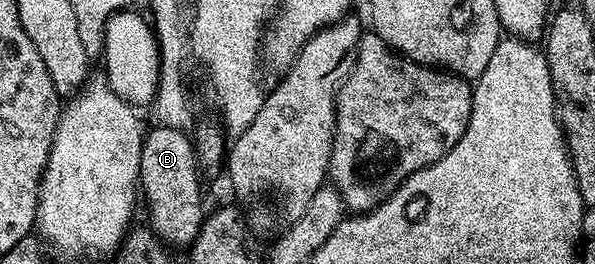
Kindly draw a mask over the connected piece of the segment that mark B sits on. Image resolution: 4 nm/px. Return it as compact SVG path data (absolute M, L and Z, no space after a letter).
M165 124L147 129L146 139L142 145L142 155L140 156L140 190L144 195L144 202L150 205L149 229L153 230L167 247L174 246L189 247L196 240L204 221L202 214L202 182L198 179L200 167L198 165L198 155L194 152L194 143L189 133L178 130L177 125Z

